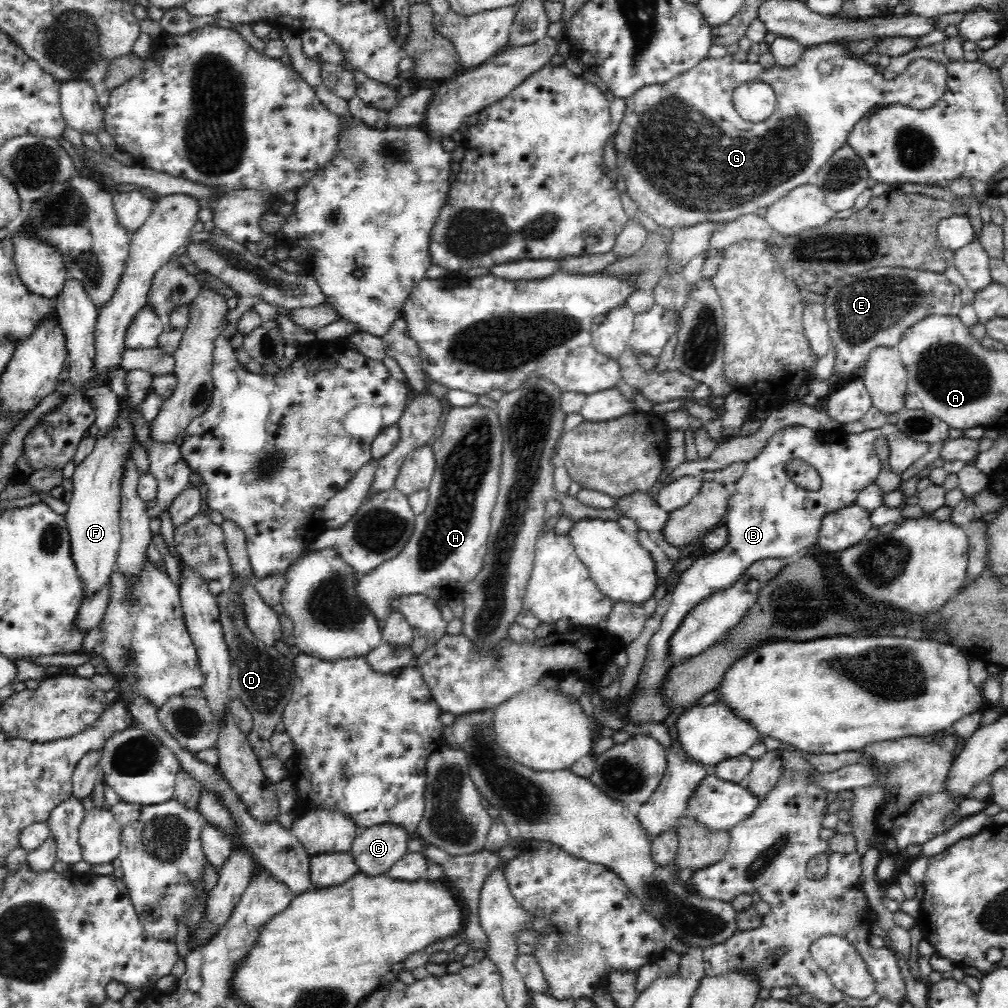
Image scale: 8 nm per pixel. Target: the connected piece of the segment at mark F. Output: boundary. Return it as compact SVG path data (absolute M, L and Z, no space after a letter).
M126 410L119 412L115 431L99 435L94 450L78 465L71 480L72 499L68 502L65 522L69 531L70 555L74 559L78 579L82 580L83 600L92 598L96 591L108 584L111 572L116 569L116 559L121 544L120 531L120 482L128 454L135 443L132 422Z

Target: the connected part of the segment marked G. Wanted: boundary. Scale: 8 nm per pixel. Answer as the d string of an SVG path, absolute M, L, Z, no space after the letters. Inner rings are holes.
M821 44L814 46L814 48L805 48L802 60L799 60L798 64L795 64L792 68L781 68L781 66L775 65L772 70L765 70L759 63L736 63L731 55L727 55L722 59L707 57L700 64L696 65L695 68L675 76L672 80L668 80L664 84L654 84L639 88L632 96L625 99L624 118L618 124L618 129L612 137L612 142L617 155L616 171L618 171L620 178L624 179L625 192L634 200L637 211L647 214L658 226L671 229L691 227L700 223L718 223L723 225L736 220L739 216L759 213L759 209L768 208L778 199L781 199L782 196L786 196L793 188L812 183L819 168L826 164L826 161L834 152L846 145L846 140L852 128L862 119L862 116L868 115L870 110L889 104L902 104L915 109L930 108L930 106L934 106L942 98L946 90L946 68L942 67L939 63L934 63L933 60L916 58L900 76L892 80L886 80L877 66L868 66L859 58L844 54L844 48L846 46L842 46L842 44ZM758 80L772 87L774 97L776 97L776 108L774 108L773 114L762 123L752 123L742 119L737 114L737 111L731 106L731 100L735 88L742 86L744 83Z

